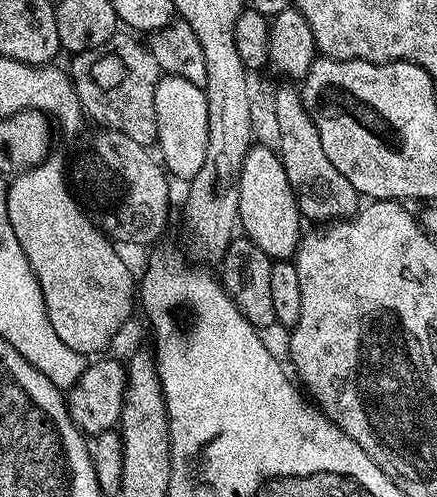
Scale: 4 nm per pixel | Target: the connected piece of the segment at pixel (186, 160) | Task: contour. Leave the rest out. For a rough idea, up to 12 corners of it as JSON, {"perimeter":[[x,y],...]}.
{"perimeter":[[164,74],[154,88],[158,158],[198,176],[210,141],[204,87]]}

